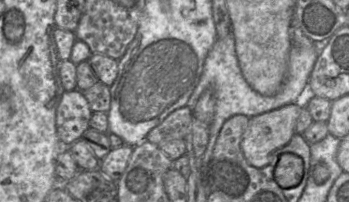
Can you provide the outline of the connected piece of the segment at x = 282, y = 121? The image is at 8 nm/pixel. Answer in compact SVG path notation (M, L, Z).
M301 100L249 118L241 140L249 164L258 168L267 165L270 155L291 140L302 107Z

